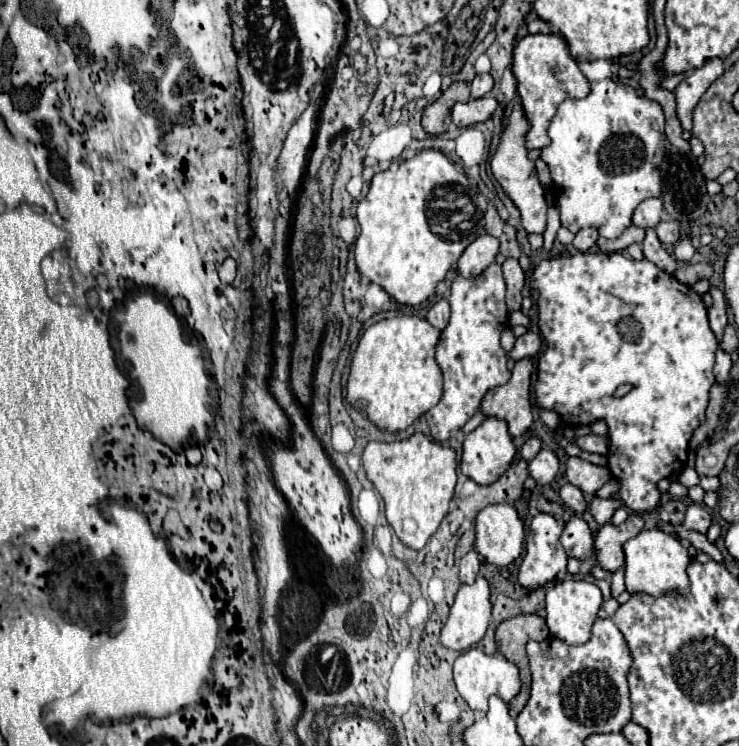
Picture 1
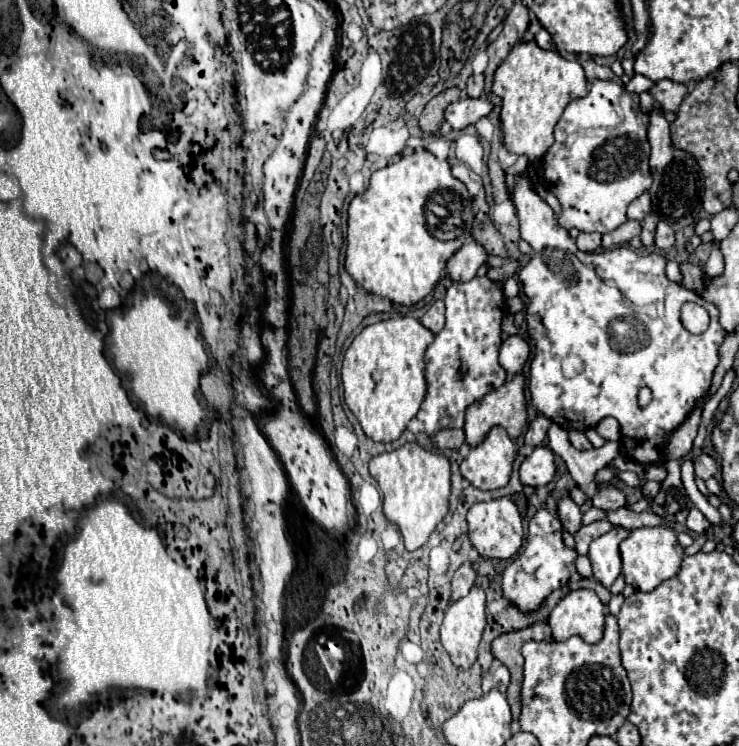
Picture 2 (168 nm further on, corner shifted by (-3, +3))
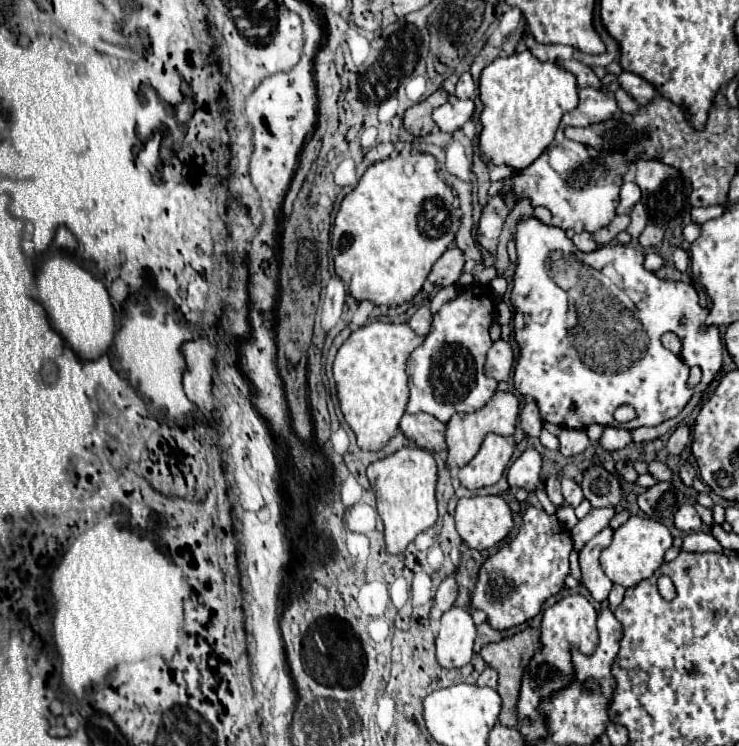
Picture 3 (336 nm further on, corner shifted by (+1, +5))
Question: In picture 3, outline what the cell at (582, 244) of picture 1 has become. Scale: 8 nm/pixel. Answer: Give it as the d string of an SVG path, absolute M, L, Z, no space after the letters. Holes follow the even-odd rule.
M580 232L580 234L576 234L576 236L572 238L572 242L574 242L576 248L582 250L582 252L594 252L594 250L598 248L598 244L594 242L594 238L592 238L590 232Z

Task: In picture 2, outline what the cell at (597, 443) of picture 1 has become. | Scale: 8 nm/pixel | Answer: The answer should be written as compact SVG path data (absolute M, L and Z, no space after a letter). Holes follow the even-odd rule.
M570 432L570 442L572 442L572 446L578 448L578 450L590 450L590 448L592 448L592 444L590 444L590 440L584 436L584 432Z

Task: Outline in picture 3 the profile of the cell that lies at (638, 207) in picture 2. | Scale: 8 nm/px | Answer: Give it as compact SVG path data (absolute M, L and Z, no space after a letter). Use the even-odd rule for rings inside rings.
M624 180L622 182L622 190L620 190L620 204L616 208L616 214L630 214L632 206L640 200L640 188L630 182L630 180Z

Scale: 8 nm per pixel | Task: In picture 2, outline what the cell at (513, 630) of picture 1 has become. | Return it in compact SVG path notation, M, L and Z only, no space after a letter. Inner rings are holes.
M536 622L536 624L530 624L528 628L500 634L492 642L492 654L502 664L506 664L510 668L510 674L512 674L506 698L508 698L508 704L512 708L512 718L514 720L518 720L518 716L520 716L520 684L524 680L522 644L528 642L528 640L536 640L536 638L552 638L550 626L546 622Z

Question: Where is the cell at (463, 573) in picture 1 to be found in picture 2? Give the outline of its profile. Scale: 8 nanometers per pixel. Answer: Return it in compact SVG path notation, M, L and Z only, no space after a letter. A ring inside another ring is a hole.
M462 564L452 578L452 600L466 596L470 592L470 588L474 586L474 580L476 580L476 572L474 572L472 564Z

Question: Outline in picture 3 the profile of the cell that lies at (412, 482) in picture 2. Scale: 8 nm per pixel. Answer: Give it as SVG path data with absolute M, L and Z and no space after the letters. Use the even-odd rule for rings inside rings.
M406 446L382 460L368 466L368 480L378 500L378 514L384 522L386 552L400 554L416 538L416 534L434 526L436 512L436 462L430 452L422 448Z

